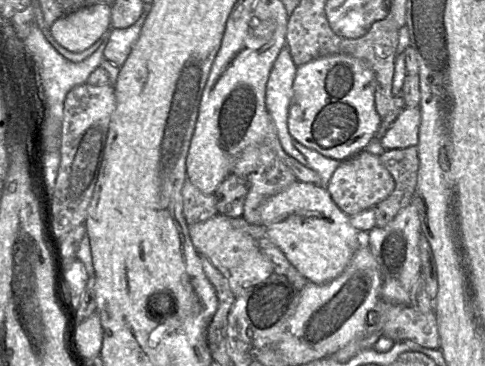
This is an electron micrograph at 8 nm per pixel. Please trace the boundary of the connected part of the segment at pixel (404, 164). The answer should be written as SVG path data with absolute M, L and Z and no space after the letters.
M409 146L385 150L379 159L394 180L392 192L372 208L375 212L375 225L382 228L412 201L419 158L417 147Z

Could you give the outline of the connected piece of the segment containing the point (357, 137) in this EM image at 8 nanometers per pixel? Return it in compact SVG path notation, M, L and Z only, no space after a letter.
M332 54L297 67L288 132L299 144L342 162L365 149L375 137L380 122L374 102L374 73L364 60Z

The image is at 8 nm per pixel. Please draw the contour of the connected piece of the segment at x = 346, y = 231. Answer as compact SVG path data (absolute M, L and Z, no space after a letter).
M299 180L264 202L261 225L298 272L315 284L337 278L361 244L361 233L337 207L326 187Z

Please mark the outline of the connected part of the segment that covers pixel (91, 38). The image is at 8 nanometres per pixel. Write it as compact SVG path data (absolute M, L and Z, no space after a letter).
M97 4L57 19L50 27L53 39L70 52L86 50L110 27L111 6Z

